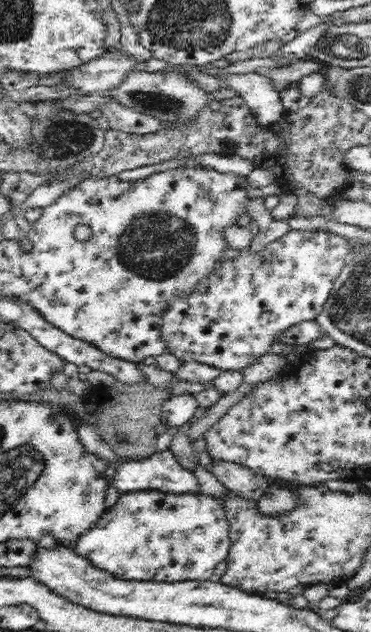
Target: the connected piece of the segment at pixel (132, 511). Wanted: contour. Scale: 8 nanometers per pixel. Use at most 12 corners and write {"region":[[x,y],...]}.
{"region":[[120,493],[74,548],[131,582],[214,575],[233,543],[208,494]]}

